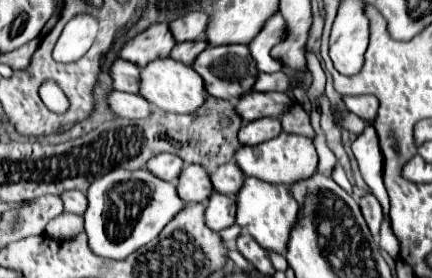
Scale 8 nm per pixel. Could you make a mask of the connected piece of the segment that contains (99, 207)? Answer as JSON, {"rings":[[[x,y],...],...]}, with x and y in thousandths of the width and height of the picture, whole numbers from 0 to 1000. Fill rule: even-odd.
{"rings":[[[340,608],[252,615],[220,644],[201,680],[206,745],[192,773],[206,888],[243,932],[289,932],[336,874],[354,867],[373,824],[410,773],[428,730],[414,716],[405,665],[363,644]]]}

